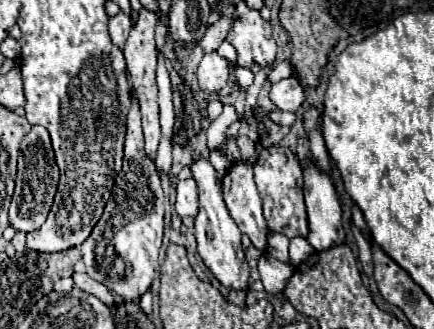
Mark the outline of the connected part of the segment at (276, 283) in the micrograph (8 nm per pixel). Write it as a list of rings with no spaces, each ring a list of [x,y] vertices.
[[[263,254],[259,258],[259,274],[265,290],[277,298],[283,298],[283,288],[289,280],[289,274],[293,274],[293,268],[271,258],[269,254]]]

